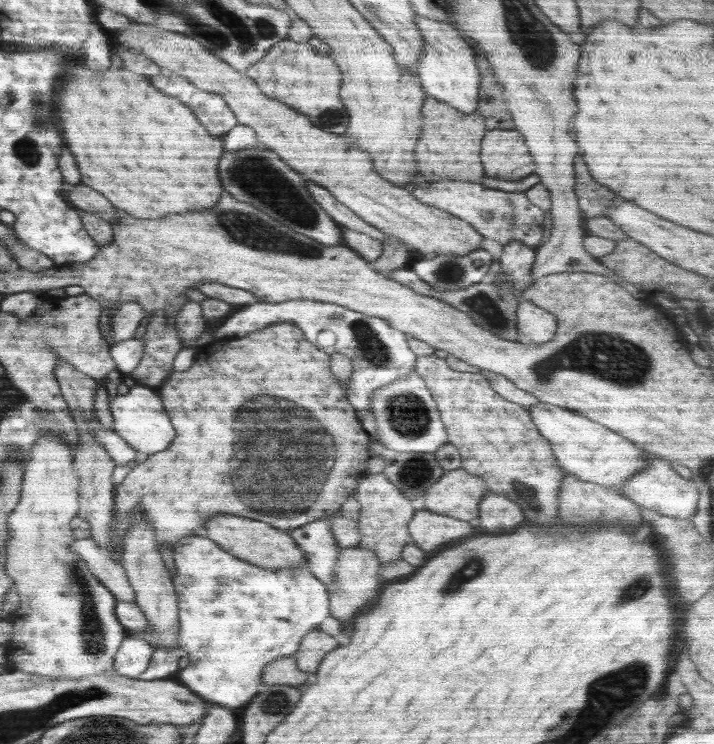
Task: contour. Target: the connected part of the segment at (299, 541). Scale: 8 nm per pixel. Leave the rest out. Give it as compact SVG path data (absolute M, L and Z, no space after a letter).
M318 519L289 531L296 545L306 553L307 569L325 588L334 585L334 565L342 550L330 531L331 519Z

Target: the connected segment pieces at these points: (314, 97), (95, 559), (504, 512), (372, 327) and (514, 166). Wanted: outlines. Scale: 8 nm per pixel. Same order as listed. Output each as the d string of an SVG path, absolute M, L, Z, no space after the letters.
M286 38L271 46L262 59L246 68L244 74L259 86L265 96L305 114L312 125L330 134L346 134L349 114L339 96L342 76L329 54L317 53L307 42L297 43Z
M90 536L76 539L71 546L74 552L88 564L88 570L118 601L135 602L134 589L128 583L126 572L120 563L108 558L108 551L96 545Z
M490 490L479 502L479 515L475 523L482 533L509 533L524 522L523 510L506 495Z
M289 300L277 303L268 303L267 301L264 301L253 305L240 306L239 308L235 308L233 312L230 312L230 314L226 316L226 320L224 320L216 330L210 332L215 340L234 338L234 336L244 336L244 334L256 332L256 330L260 330L260 328L264 328L268 324L271 325L279 322L294 323L302 330L306 340L314 344L314 346L318 347L320 350L327 352L329 355L336 353L343 354L352 361L354 376L351 377L350 382L347 385L346 398L353 406L363 429L370 435L370 438L379 441L379 434L376 432L375 425L377 422L375 422L369 402L371 401L373 394L379 392L380 389L383 389L384 385L393 383L398 377L407 377L412 371L415 372L415 362L418 356L410 350L410 347L408 347L409 336L396 330L384 319L371 317L336 303L311 300Z
M492 130L482 140L482 164L487 177L517 181L535 171L524 137L514 130Z

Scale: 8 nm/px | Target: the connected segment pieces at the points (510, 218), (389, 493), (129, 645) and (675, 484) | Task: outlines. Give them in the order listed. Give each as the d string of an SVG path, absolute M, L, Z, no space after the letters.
M420 172L414 173L413 179L402 187L411 192L414 199L468 221L485 239L502 245L518 241L531 249L542 244L546 222L544 213L538 206L532 206L524 193L496 190L461 180L444 179L429 183Z
M382 472L378 474L364 474L357 486L357 500L361 504L359 511L358 528L361 534L358 547L370 550L376 554L380 565L390 565L392 562L402 560L402 550L410 543L407 529L410 519L415 513L410 499L406 498L387 476Z
M129 632L114 657L116 674L137 679L148 668L155 649L140 633Z
M647 456L649 463L645 469L634 473L623 486L623 494L632 502L644 508L652 509L659 515L677 519L690 519L698 510L698 490L694 482L680 478L669 462L665 459Z

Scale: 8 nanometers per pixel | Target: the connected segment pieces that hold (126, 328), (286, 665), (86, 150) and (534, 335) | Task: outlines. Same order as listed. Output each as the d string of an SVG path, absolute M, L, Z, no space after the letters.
M125 302L117 307L111 316L109 326L110 345L130 341L142 331L142 324L145 322L145 312L137 302Z
M293 656L280 657L264 667L262 682L263 685L289 685L297 688L307 682L308 675L297 667Z
M75 59L72 62L72 66L68 67L68 74L62 78L60 86L58 86L57 94L58 102L58 116L56 121L60 120L60 126L62 126L62 138L68 146L68 150L72 152L72 156L76 158L76 166L80 170L80 176L82 176L82 182L86 186L90 186L92 190L98 190L100 194L104 194L110 203L116 208L120 208L120 212L128 212L132 216L138 216L138 218L160 218L160 216L166 216L166 214L182 214L186 210L204 210L208 206L216 206L218 204L220 196L225 191L218 180L218 161L221 157L222 151L225 150L223 138L212 136L204 130L204 126L200 125L197 118L194 118L192 110L188 109L188 106L178 102L176 98L170 98L166 94L160 94L160 90L156 90L150 80L146 80L146 77L135 74L126 70L126 68L110 68L106 72L100 72L100 74L94 74L92 70L88 70L84 66L84 62L80 59Z
M520 302L516 309L516 320L521 343L546 344L554 340L557 317L533 302Z

